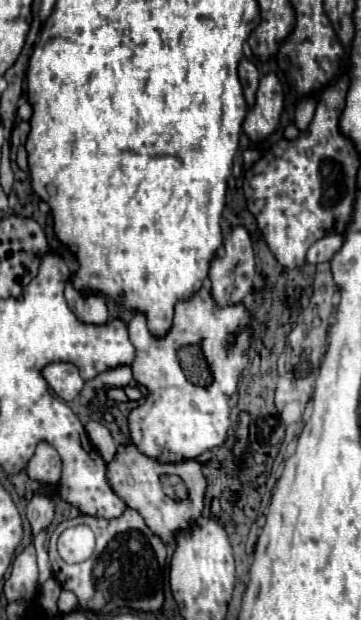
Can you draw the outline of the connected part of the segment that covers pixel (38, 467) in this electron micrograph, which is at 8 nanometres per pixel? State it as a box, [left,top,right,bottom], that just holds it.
[27,441,63,483]

